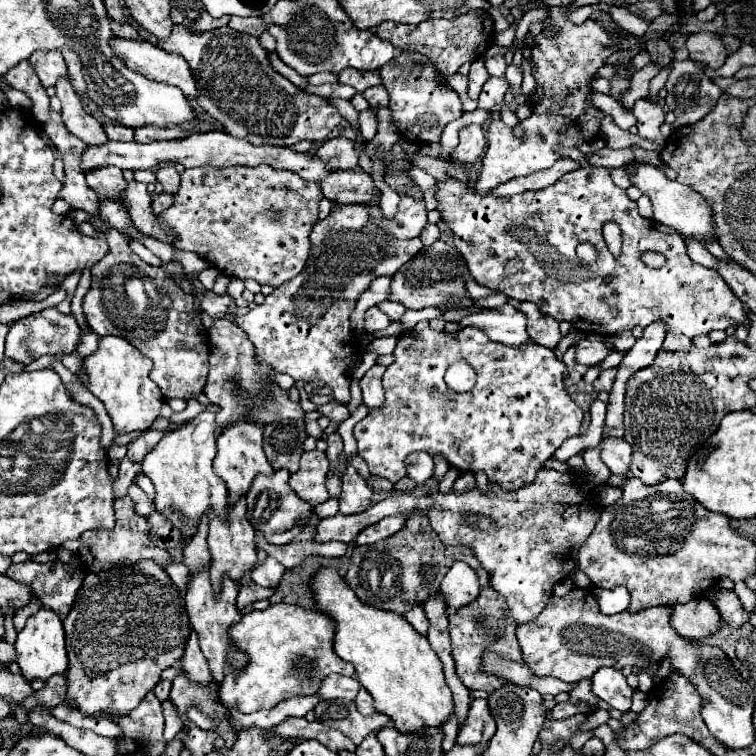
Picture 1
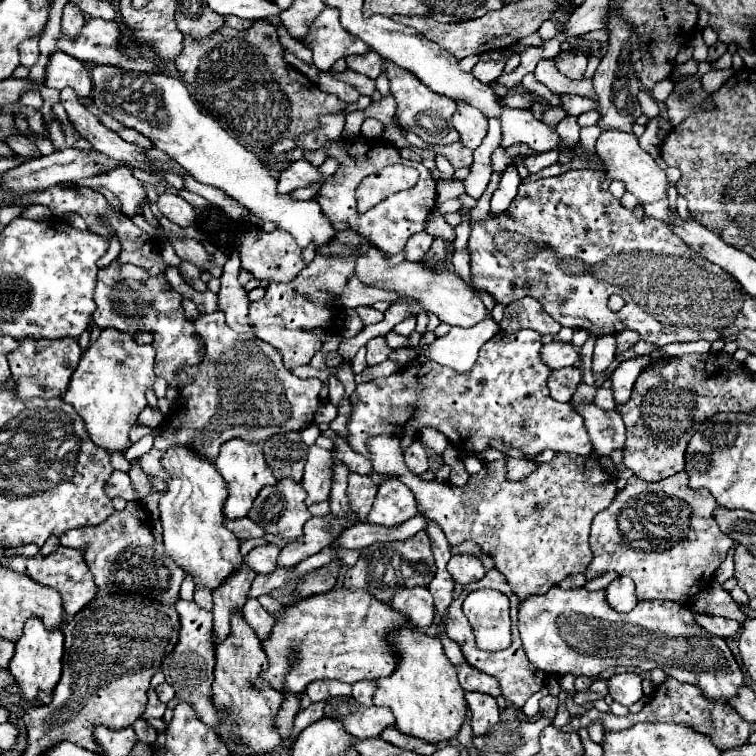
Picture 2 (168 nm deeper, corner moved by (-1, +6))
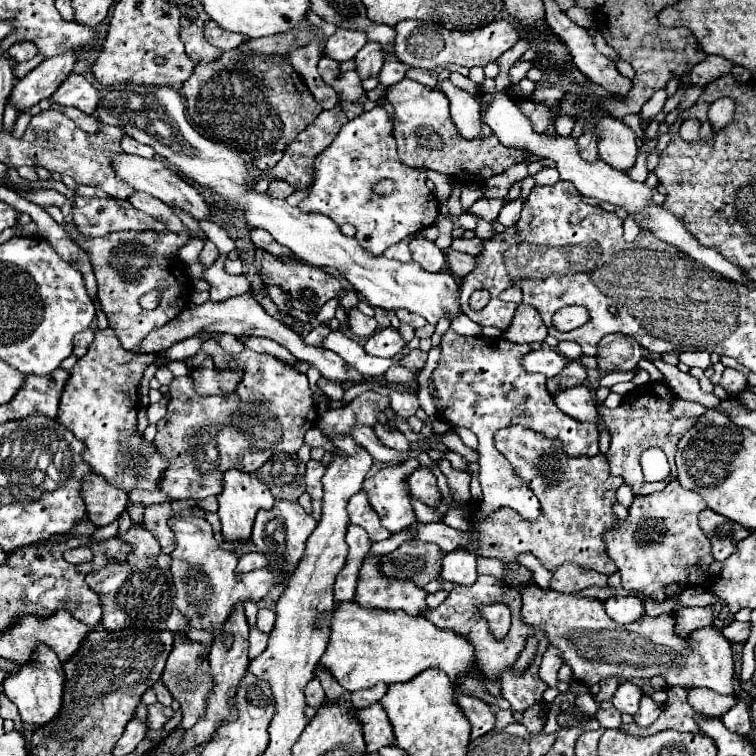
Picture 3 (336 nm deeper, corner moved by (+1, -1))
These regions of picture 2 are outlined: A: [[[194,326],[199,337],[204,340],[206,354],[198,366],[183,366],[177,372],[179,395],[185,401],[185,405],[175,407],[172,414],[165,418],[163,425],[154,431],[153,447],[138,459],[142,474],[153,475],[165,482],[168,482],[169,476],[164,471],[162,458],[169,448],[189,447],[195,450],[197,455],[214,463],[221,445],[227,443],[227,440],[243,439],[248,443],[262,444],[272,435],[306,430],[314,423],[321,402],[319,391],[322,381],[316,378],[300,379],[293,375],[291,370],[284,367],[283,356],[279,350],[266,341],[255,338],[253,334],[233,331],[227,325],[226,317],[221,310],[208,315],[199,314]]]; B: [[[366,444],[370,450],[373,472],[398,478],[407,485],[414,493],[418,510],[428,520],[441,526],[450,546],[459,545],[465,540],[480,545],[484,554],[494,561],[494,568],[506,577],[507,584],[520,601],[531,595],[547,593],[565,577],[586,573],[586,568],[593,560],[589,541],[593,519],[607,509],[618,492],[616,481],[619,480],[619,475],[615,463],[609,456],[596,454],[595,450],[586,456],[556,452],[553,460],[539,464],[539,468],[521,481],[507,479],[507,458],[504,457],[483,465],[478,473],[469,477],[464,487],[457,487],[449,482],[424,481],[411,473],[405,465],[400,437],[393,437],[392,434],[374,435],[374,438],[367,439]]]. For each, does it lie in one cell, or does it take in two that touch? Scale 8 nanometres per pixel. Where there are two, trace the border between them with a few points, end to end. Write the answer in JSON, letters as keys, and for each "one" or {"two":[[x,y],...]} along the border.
{"A":"one","B":"one"}

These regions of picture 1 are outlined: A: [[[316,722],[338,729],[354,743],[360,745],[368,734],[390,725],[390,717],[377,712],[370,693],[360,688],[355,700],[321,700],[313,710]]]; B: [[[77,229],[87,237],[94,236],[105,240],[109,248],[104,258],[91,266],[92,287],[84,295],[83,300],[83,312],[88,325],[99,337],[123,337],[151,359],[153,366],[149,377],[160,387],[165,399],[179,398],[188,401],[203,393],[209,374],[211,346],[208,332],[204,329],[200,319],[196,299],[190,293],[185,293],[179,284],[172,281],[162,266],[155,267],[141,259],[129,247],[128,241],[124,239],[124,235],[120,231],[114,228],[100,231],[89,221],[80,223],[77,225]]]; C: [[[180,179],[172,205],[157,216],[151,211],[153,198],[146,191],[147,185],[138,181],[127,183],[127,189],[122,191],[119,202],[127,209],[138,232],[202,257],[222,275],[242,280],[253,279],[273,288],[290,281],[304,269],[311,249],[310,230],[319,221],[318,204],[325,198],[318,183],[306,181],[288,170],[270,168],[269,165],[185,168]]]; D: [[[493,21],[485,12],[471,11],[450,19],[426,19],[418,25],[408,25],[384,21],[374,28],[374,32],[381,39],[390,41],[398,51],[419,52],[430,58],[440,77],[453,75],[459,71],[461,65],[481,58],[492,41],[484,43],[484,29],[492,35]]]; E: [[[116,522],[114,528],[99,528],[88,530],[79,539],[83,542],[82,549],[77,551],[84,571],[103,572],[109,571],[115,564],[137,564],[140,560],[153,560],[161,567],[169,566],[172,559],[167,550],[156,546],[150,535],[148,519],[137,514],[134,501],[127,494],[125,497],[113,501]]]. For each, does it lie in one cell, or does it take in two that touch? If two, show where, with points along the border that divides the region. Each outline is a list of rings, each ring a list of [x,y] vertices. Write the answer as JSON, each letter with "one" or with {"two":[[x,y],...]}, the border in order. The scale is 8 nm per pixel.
{"A":{"two":[[354,700],[355,707],[360,713],[367,715],[376,712]]},"B":"one","C":{"two":[[157,216],[156,219],[164,223],[173,232],[174,237],[171,244]]},"D":"one","E":"one"}

